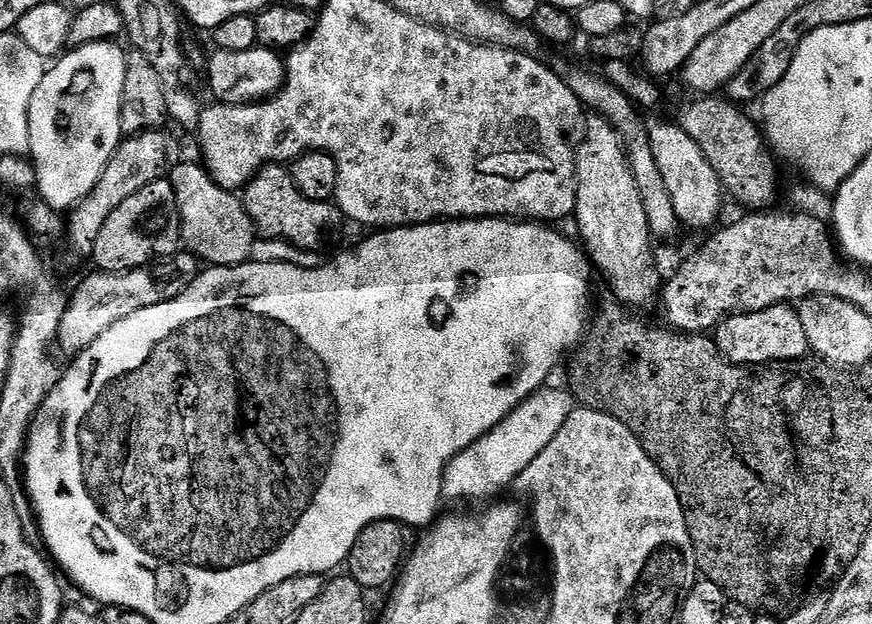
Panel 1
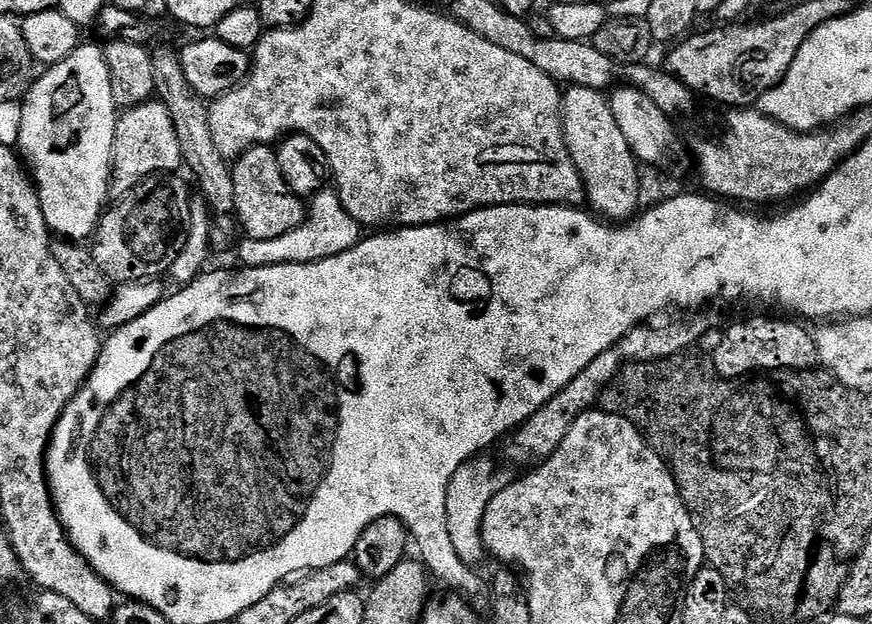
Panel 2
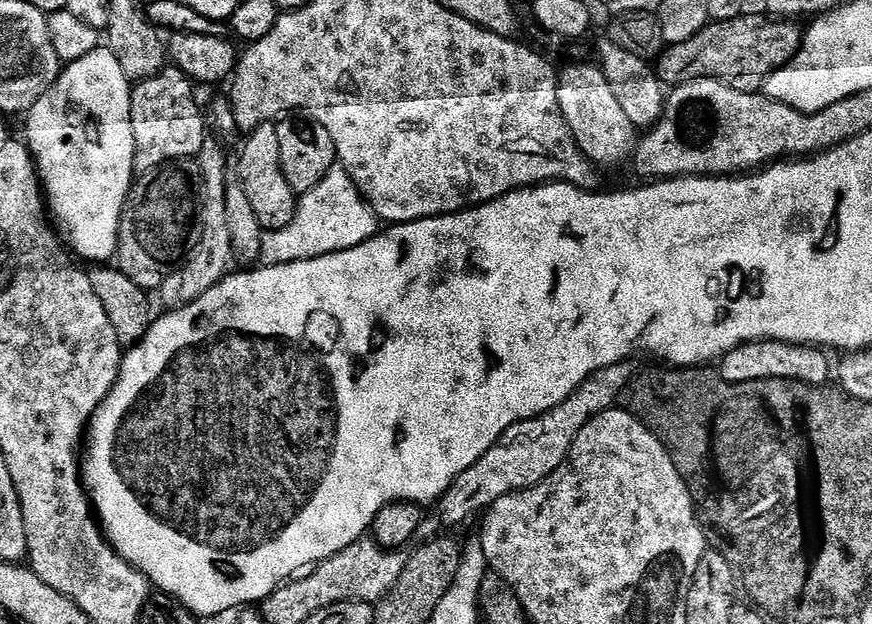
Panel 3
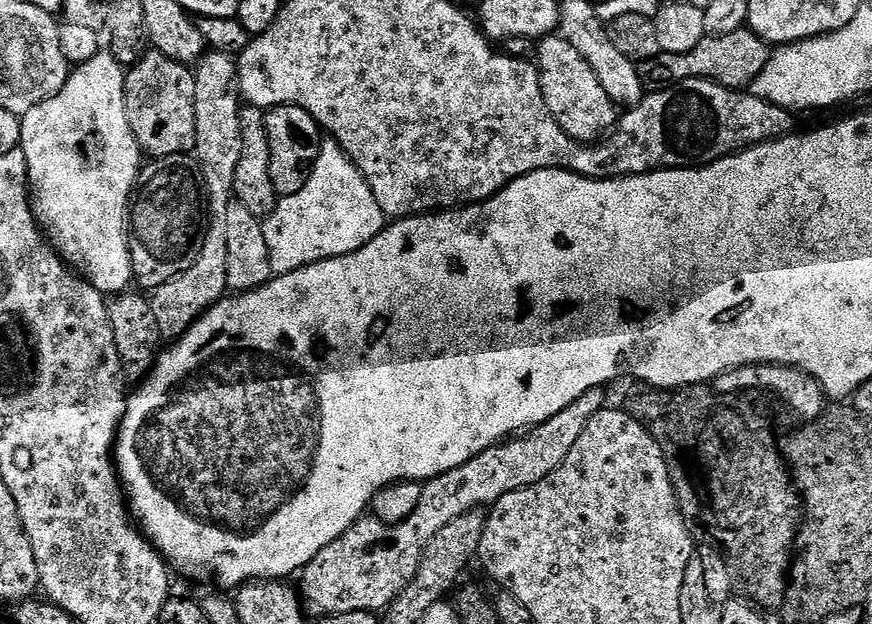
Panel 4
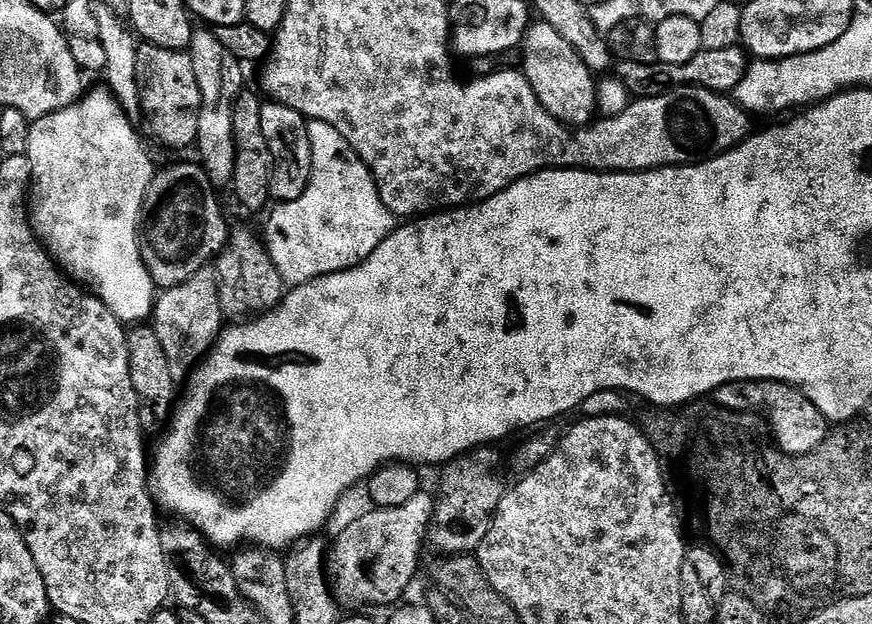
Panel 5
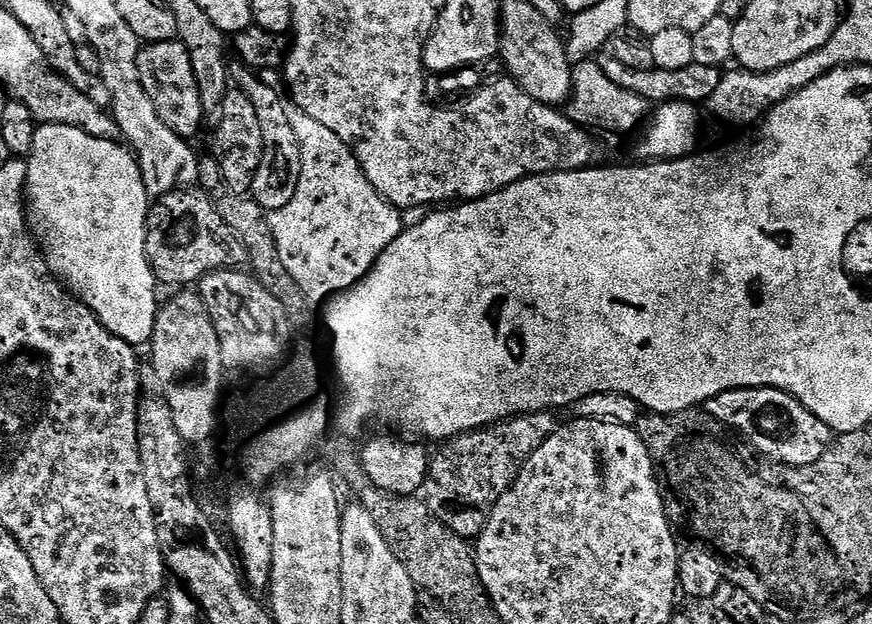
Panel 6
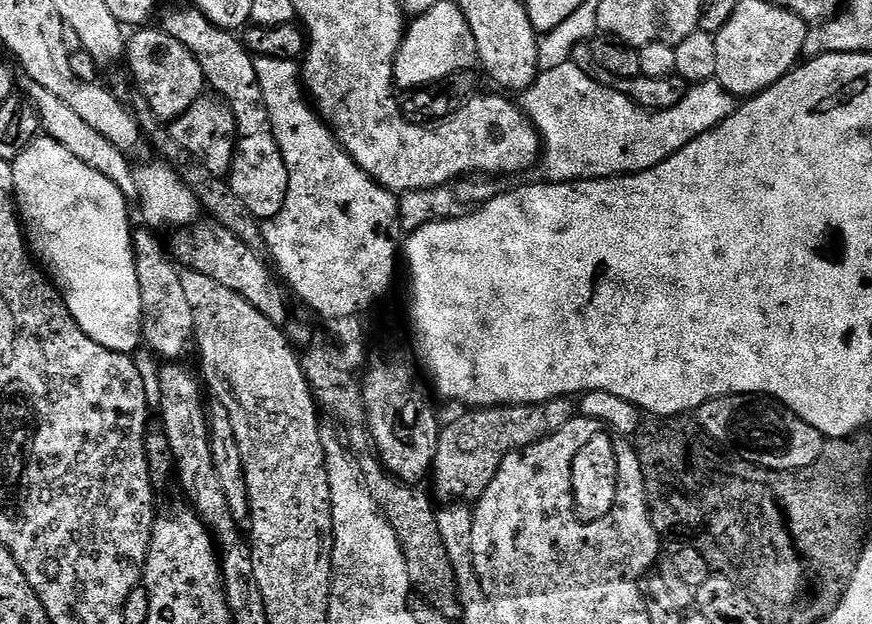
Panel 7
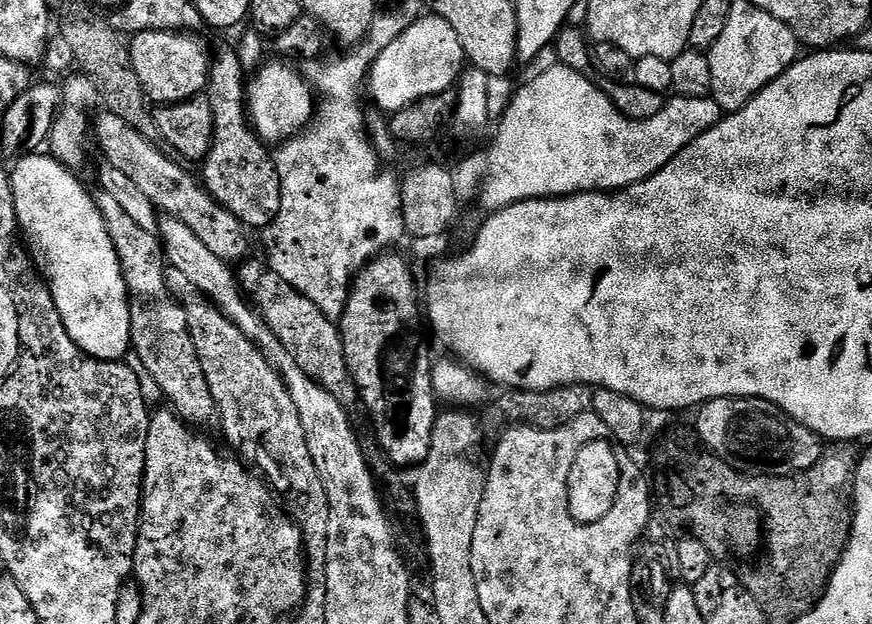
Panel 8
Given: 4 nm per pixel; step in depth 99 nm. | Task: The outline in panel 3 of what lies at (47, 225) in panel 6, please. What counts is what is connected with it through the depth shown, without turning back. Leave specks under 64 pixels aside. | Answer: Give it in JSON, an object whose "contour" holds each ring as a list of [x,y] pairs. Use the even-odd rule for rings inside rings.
{"contour":[[[99,46],[84,58],[78,58],[77,61],[69,63],[67,67],[61,71],[60,77],[53,82],[52,88],[46,90],[46,94],[42,94],[42,98],[38,98],[38,102],[32,105],[26,116],[26,119],[28,119],[28,137],[26,137],[26,143],[28,145],[28,151],[32,154],[32,159],[36,161],[36,170],[39,179],[42,181],[43,191],[46,193],[47,207],[50,209],[51,215],[55,217],[55,219],[56,216],[60,219],[61,226],[68,231],[69,238],[73,240],[73,249],[71,248],[71,251],[75,253],[77,257],[80,255],[84,260],[96,260],[92,262],[108,262],[104,260],[110,259],[111,256],[113,259],[113,257],[117,255],[120,246],[120,219],[124,213],[124,203],[128,201],[128,193],[131,192],[134,183],[134,175],[132,176],[132,172],[135,173],[137,171],[136,145],[132,143],[131,127],[124,126],[124,128],[115,128],[114,125],[108,124],[112,119],[120,120],[123,116],[125,119],[125,108],[130,100],[129,92],[130,81],[128,75],[122,70],[122,66],[118,58],[112,52],[111,47]]]}

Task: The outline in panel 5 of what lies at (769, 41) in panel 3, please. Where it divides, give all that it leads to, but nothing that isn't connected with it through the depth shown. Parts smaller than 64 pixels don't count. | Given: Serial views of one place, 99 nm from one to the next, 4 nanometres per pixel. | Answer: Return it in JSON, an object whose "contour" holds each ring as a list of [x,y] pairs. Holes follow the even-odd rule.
{"contour":[[[735,46],[722,50],[701,50],[697,56],[690,58],[685,64],[643,64],[642,62],[630,62],[620,60],[620,73],[618,79],[633,97],[659,96],[661,92],[667,92],[673,86],[695,86],[697,88],[709,88],[712,92],[721,94],[735,93],[738,82],[746,74],[750,65],[750,56],[743,47]]]}

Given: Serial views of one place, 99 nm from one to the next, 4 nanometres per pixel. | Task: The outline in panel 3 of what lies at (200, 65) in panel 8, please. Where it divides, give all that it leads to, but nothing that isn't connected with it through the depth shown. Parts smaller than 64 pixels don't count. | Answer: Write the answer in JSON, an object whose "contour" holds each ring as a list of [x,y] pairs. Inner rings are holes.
{"contour":[[[175,66],[165,67],[154,78],[141,80],[130,92],[130,127],[132,143],[136,145],[136,167],[140,170],[151,170],[167,165],[169,162],[180,162],[183,156],[195,157],[204,144],[204,120],[200,117],[200,108],[192,97],[193,81],[185,72]]]}

